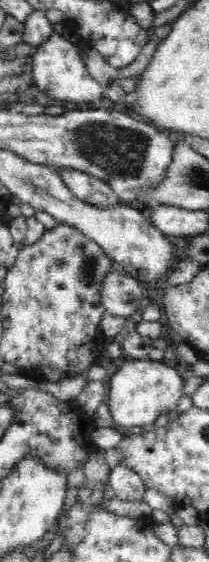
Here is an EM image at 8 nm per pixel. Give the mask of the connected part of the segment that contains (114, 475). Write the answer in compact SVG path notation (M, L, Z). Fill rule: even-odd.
M125 464L111 470L109 484L116 491L115 498L124 502L140 502L145 498L147 487L141 476Z

